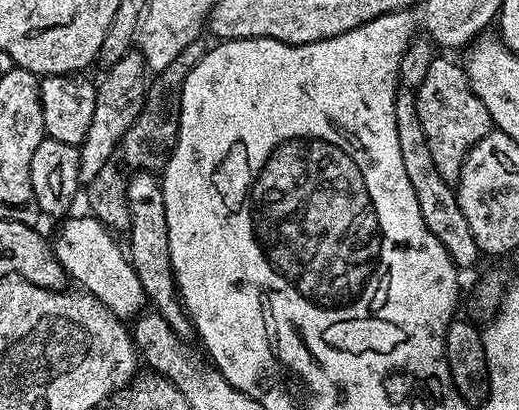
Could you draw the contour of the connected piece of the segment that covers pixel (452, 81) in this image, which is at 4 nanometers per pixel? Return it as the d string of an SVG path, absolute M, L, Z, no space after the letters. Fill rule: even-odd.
M433 58L431 69L427 69L427 77L423 77L423 85L416 87L415 94L419 121L423 124L423 133L427 133L427 149L431 149L435 169L439 169L439 177L443 177L443 181L456 184L467 153L494 130L493 118L487 113L487 105L483 105L483 101L479 101L471 89L465 68L460 62Z

